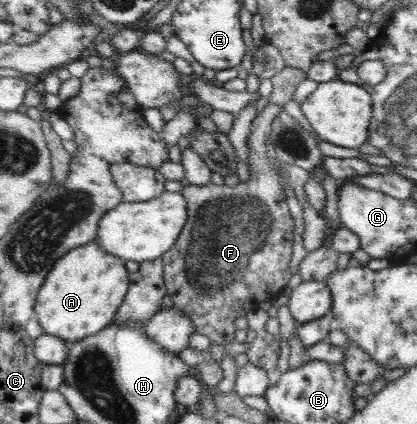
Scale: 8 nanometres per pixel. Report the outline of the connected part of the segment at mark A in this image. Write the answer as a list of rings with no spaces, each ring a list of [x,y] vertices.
[[[94,241],[64,253],[48,270],[35,300],[34,313],[43,334],[74,343],[111,325],[128,291],[128,274],[122,259],[103,251]]]

